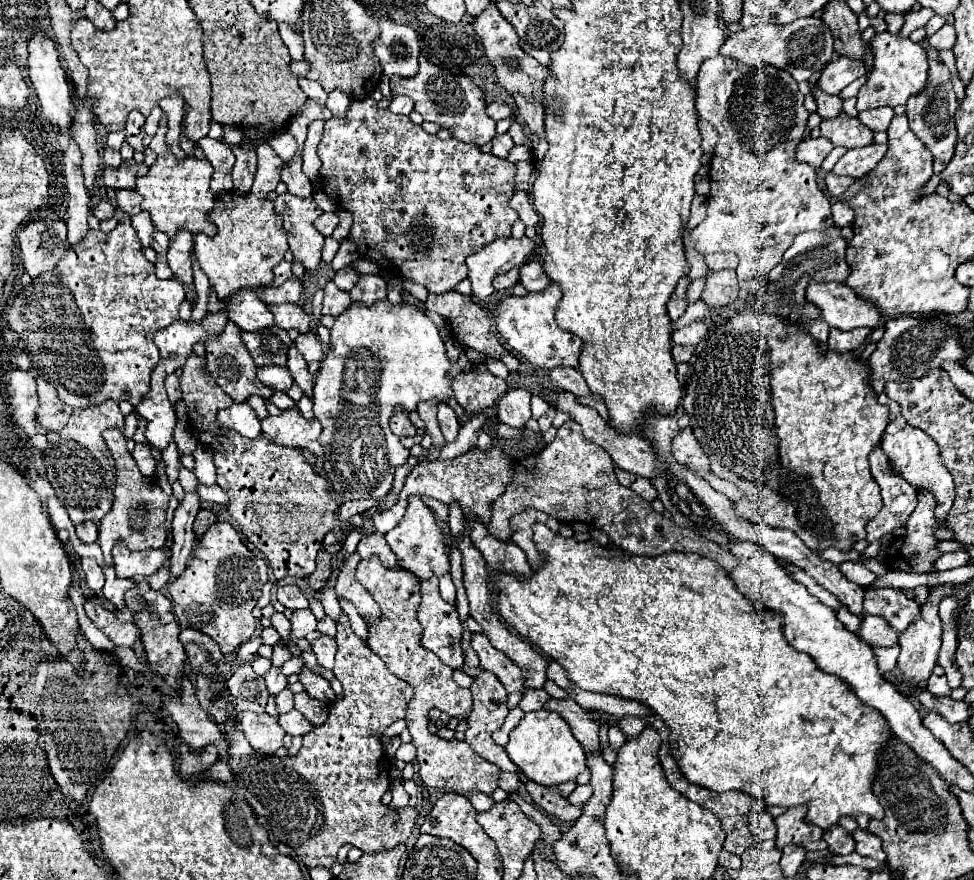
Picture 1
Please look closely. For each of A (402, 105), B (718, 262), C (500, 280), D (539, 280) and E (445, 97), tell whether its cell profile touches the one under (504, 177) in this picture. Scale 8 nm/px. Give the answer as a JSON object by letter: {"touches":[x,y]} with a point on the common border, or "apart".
{"A":{"touches":[397,113]},"B":"apart","C":"apart","D":"apart","E":{"touches":[465,141]}}

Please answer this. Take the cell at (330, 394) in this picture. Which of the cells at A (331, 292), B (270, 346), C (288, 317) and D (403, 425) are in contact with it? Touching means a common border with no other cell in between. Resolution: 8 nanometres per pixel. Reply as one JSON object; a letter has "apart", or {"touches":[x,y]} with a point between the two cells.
{"A":{"touches":[344,310]},"B":"apart","C":"apart","D":{"touches":[390,420]}}

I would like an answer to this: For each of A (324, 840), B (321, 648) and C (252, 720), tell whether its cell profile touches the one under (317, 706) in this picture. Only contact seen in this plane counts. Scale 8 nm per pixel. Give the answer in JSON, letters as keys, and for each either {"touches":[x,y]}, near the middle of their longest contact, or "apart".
{"A":{"touches":[326,716]},"B":"apart","C":"apart"}

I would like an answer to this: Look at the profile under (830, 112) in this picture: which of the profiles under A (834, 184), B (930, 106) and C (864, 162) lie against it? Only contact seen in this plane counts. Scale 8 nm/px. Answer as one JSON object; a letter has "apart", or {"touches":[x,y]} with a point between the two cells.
{"A":"apart","B":"apart","C":"apart"}

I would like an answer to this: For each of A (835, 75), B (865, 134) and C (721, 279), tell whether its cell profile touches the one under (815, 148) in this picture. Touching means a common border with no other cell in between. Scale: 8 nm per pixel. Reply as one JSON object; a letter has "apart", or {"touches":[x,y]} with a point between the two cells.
{"A":"apart","B":{"touches":[829,139]},"C":"apart"}

